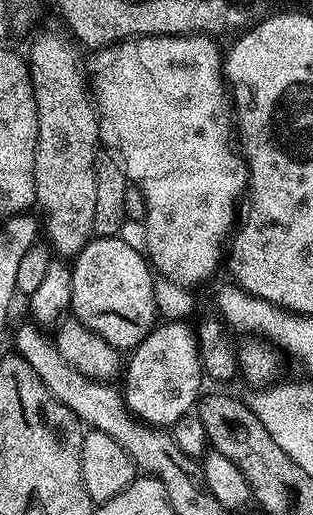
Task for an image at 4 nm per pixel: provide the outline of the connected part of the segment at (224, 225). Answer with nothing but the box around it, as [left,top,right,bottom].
[94,35,248,289]

